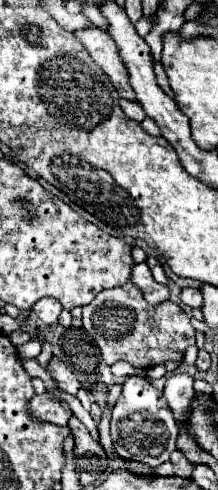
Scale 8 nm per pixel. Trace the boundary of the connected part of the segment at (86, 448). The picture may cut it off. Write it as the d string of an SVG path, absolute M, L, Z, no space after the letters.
M71 417L67 427L69 427L71 433L75 435L75 445L77 445L77 447L75 447L75 455L77 455L77 459L85 459L85 457L107 459L105 449L101 447L101 443L91 437L91 433L87 431L87 427L85 427L77 417Z

